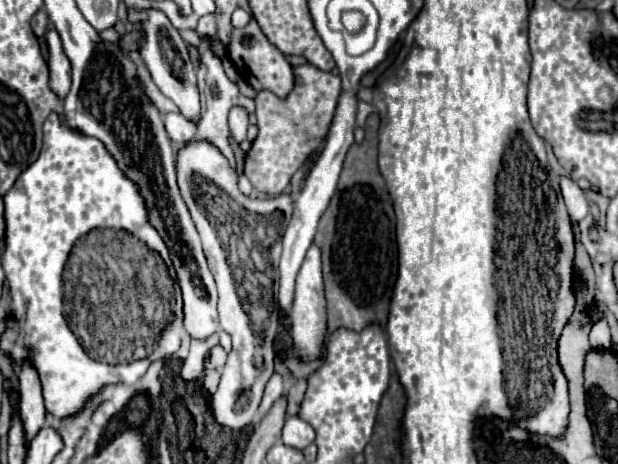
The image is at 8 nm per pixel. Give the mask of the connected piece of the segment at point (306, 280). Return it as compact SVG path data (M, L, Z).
M313 244L307 250L305 262L297 274L295 300L291 306L291 336L303 360L313 360L321 356L325 328L327 328L327 322L325 322L325 298L323 298L323 280L321 280L321 250Z

